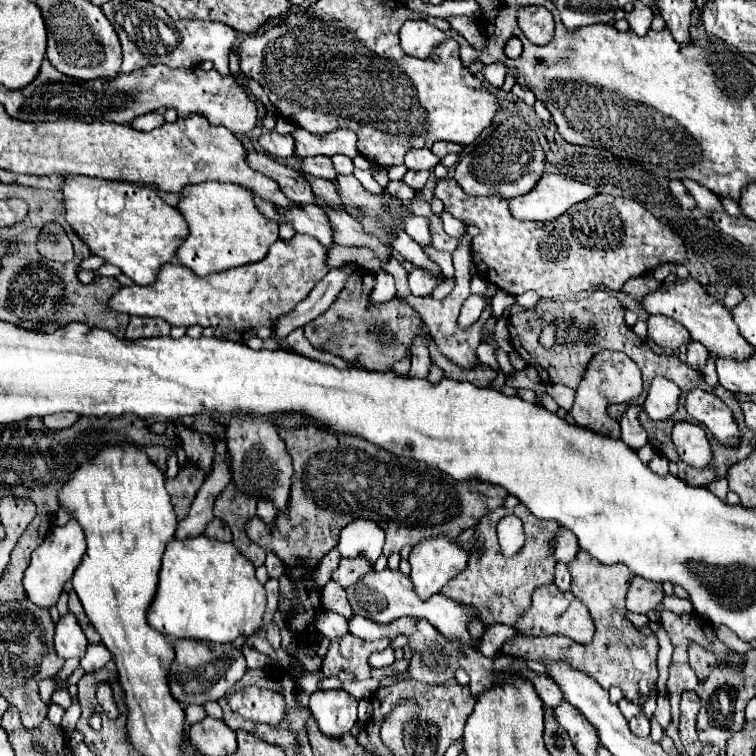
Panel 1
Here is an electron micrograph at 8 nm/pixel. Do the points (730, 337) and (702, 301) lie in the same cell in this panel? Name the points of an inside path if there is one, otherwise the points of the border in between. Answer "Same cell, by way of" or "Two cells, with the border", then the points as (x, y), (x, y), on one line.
Same cell, by way of (723, 316), (711, 313)

